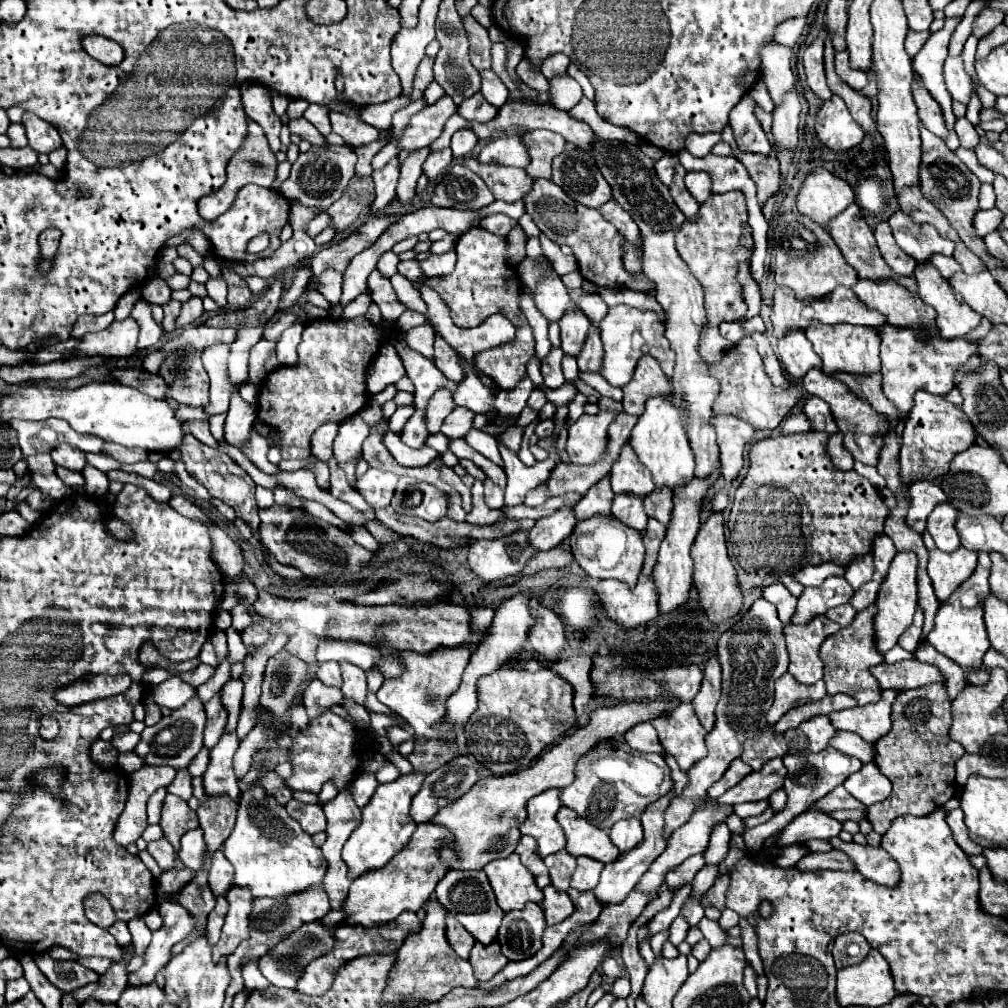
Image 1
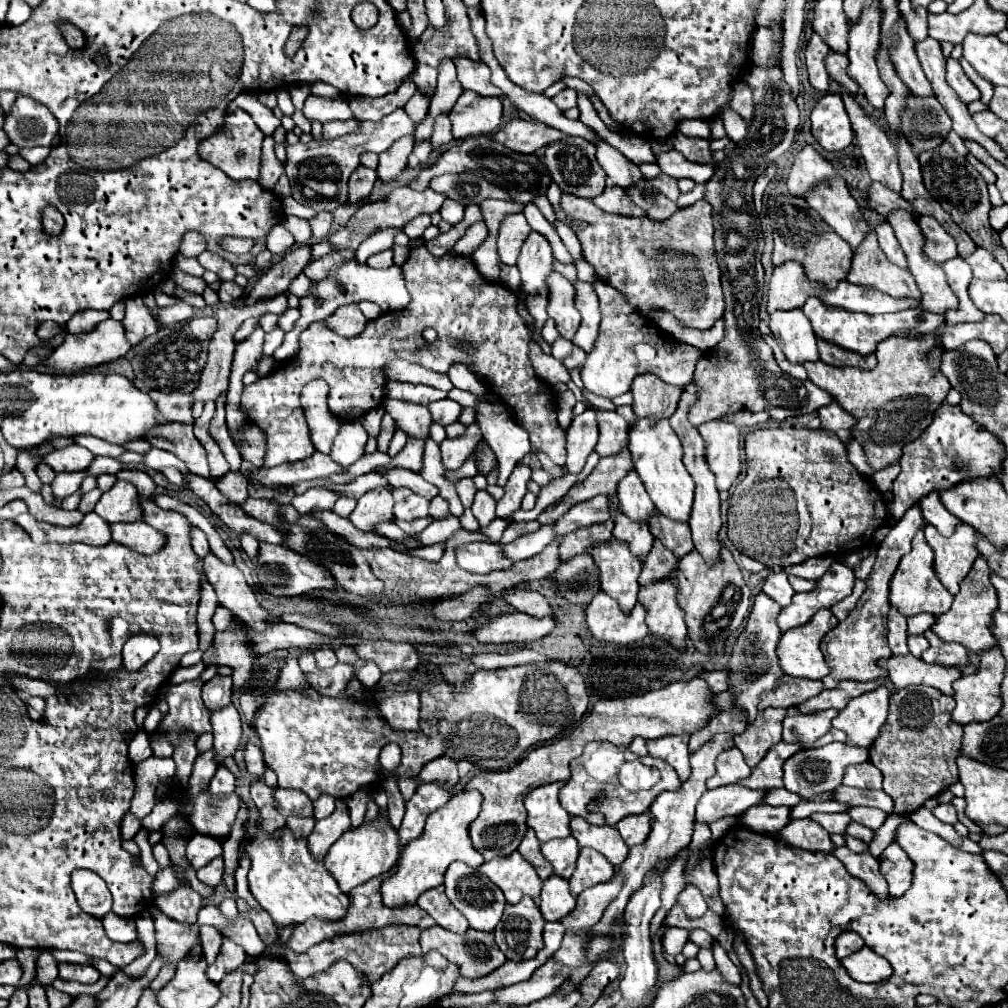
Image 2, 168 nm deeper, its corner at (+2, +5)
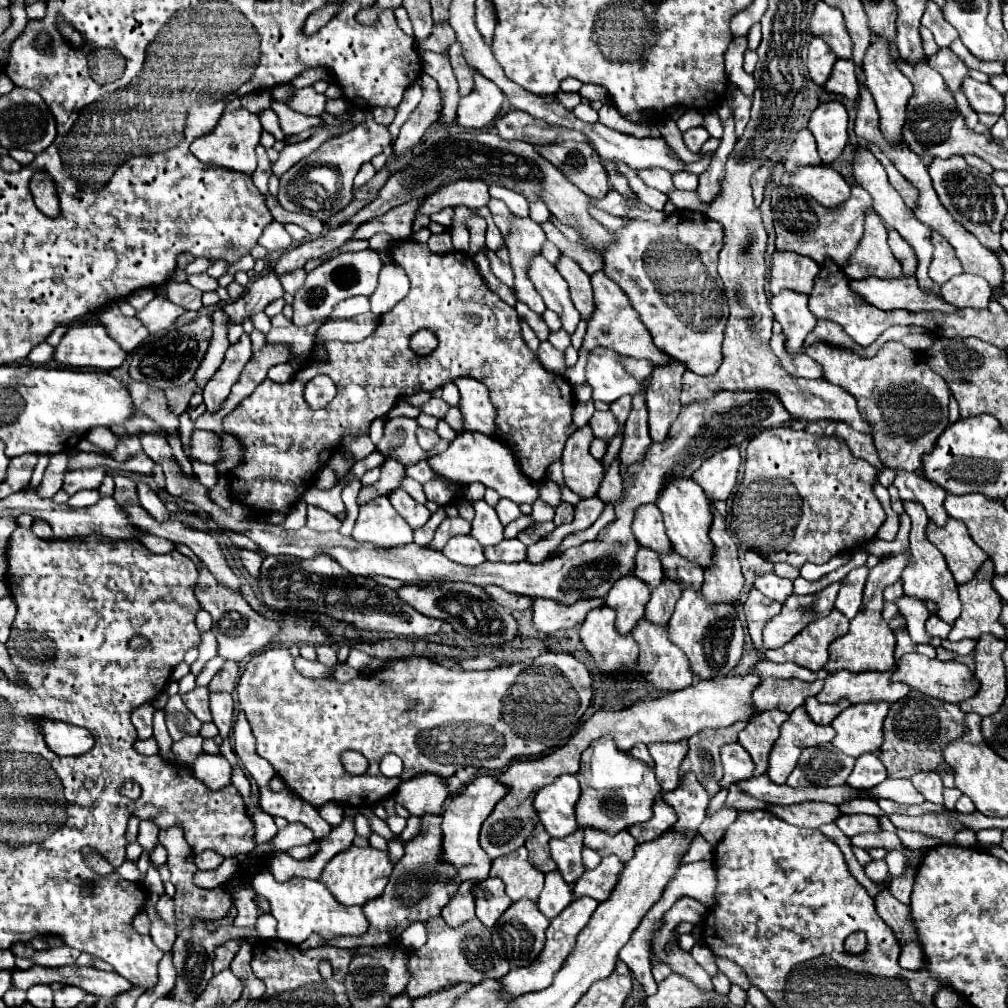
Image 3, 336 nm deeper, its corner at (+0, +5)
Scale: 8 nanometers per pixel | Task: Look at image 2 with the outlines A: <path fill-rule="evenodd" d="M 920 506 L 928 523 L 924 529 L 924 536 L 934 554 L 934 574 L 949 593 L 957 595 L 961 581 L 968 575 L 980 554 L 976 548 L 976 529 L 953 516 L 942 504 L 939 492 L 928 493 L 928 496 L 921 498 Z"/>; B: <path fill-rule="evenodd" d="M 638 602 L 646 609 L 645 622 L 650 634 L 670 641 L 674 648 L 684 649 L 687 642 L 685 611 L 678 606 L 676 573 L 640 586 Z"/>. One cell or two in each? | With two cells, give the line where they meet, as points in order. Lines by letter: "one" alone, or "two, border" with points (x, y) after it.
A: two, border (961, 521), (949, 536), (944, 536), (930, 523), (928, 524)
B: one

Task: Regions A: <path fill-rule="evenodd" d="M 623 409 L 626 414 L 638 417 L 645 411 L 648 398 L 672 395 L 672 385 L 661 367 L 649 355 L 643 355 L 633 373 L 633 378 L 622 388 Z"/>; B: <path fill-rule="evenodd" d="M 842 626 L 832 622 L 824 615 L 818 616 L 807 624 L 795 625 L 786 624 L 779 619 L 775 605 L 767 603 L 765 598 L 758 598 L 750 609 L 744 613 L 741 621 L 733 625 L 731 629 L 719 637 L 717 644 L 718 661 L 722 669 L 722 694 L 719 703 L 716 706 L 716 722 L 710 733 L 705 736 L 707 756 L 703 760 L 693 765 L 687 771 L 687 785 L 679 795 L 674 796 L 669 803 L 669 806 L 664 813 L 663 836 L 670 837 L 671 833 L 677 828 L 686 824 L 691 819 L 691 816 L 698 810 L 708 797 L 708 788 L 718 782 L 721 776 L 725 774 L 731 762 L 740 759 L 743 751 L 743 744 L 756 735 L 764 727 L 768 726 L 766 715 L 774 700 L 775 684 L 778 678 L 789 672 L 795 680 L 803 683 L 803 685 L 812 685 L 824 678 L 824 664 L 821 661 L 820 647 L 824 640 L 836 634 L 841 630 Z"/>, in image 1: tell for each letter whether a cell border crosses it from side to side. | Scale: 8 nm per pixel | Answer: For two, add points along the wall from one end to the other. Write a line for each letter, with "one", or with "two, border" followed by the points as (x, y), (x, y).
A: one
B: two, border (784, 625), (782, 631), (788, 655), (788, 671)

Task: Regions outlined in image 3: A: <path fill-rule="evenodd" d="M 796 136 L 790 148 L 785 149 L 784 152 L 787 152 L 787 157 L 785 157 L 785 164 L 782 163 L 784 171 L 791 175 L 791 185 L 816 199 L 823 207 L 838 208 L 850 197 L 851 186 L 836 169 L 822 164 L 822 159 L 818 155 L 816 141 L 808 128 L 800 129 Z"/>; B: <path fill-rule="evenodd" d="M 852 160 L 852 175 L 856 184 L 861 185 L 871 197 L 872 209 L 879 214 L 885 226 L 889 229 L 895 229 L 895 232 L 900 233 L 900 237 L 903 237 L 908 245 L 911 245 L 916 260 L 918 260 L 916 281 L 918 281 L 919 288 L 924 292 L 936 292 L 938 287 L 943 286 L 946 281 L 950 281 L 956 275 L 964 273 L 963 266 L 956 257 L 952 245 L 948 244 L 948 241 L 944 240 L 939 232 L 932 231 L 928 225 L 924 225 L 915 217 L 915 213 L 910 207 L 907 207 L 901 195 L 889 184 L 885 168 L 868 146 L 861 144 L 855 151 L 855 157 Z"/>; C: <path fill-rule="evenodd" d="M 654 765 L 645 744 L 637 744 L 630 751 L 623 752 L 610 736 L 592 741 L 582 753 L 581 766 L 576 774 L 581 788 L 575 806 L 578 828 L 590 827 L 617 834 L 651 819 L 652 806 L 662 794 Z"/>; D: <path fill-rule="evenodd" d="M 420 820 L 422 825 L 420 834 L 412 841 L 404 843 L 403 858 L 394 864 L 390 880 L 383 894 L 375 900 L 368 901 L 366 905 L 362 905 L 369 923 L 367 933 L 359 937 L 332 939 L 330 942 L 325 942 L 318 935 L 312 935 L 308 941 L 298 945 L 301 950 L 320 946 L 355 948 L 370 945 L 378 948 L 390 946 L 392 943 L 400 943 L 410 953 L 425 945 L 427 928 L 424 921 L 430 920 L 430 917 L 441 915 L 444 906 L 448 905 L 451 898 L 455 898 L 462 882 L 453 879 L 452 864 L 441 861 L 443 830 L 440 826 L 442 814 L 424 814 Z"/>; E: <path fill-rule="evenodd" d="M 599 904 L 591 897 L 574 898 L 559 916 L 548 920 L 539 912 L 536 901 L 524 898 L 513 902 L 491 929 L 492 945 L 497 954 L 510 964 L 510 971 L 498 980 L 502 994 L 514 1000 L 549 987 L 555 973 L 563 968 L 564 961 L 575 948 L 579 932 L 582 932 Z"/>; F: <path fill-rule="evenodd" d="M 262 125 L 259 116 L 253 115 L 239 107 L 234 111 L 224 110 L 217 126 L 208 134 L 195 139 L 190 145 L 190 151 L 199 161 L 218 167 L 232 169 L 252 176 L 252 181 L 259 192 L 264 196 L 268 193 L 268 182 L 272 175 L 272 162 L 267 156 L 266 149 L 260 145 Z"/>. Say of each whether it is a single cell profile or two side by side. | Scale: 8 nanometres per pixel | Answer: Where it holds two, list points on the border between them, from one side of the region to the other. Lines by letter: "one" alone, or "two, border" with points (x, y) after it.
A: two, border (822, 164), (803, 165), (796, 168), (790, 174)
B: two, border (932, 231), (929, 239), (933, 252), (927, 267), (927, 274), (937, 288)
C: two, border (627, 752), (642, 760), (653, 770)
D: two, border (423, 922), (413, 922), (400, 935), (399, 942)
E: two, border (550, 920), (545, 930), (542, 950), (538, 955), (526, 966), (510, 968)
F: two, border (259, 144), (255, 148), (257, 163), (252, 175)

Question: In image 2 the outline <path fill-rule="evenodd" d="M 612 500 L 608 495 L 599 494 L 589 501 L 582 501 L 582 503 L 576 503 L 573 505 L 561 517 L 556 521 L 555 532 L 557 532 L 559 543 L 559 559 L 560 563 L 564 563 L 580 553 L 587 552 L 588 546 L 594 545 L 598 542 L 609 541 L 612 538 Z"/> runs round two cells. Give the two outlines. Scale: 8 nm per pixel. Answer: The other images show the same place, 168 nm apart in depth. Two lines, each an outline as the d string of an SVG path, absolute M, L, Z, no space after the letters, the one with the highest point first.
M604 494L592 497L589 501L576 503L556 521L555 532L558 536L565 536L577 528L608 521L609 518L612 518L611 508L612 500Z
M612 518L600 524L581 527L573 530L565 536L558 536L560 563L564 563L580 553L587 552L588 546L598 542L609 541L612 538Z

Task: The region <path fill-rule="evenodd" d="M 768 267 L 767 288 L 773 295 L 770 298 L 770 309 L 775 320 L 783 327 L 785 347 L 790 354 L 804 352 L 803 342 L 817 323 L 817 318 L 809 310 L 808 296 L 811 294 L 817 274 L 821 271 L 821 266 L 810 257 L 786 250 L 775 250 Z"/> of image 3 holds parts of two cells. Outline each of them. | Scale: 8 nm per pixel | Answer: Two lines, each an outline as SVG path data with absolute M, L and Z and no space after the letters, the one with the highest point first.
M775 250L768 267L767 288L772 295L792 289L809 296L821 271L821 266L810 257L786 250Z
M782 289L782 292L770 299L771 312L783 327L782 334L786 338L788 353L804 352L803 342L817 323L817 318L808 307L808 295L792 289Z

